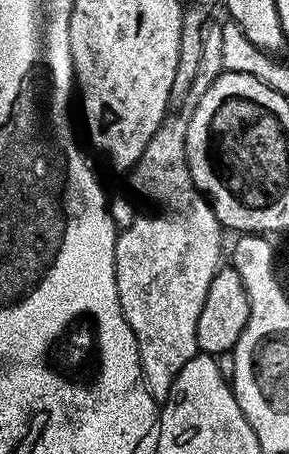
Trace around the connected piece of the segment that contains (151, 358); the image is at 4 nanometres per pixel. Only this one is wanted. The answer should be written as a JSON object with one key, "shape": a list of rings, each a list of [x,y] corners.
{"shape":[[[169,114],[152,138],[152,144],[138,164],[138,171],[144,174],[144,199],[149,203],[148,211],[141,210],[135,221],[117,234],[114,249],[118,301],[122,305],[124,320],[134,333],[134,341],[138,341],[144,384],[150,397],[157,401],[167,400],[174,377],[178,377],[182,365],[198,354],[198,317],[204,308],[210,281],[222,266],[220,222],[216,220],[211,203],[196,186],[188,167],[188,120],[187,114]]]}

